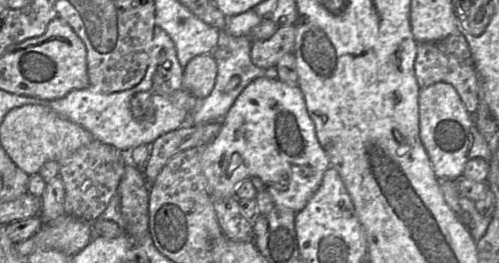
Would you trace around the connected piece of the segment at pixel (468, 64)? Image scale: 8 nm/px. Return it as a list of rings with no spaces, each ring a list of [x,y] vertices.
[[[459,31],[438,41],[417,43],[414,67],[421,89],[437,82],[449,83],[457,91],[466,110],[475,114],[479,102],[479,76],[467,40]]]

